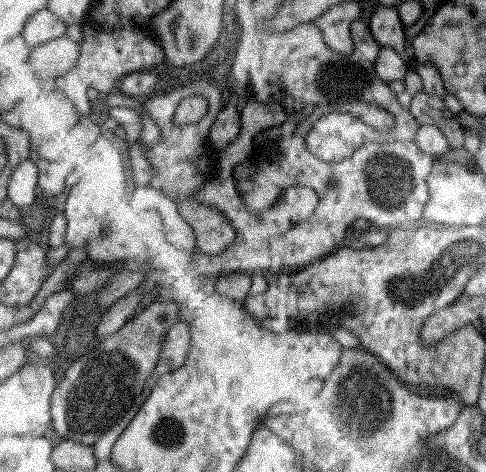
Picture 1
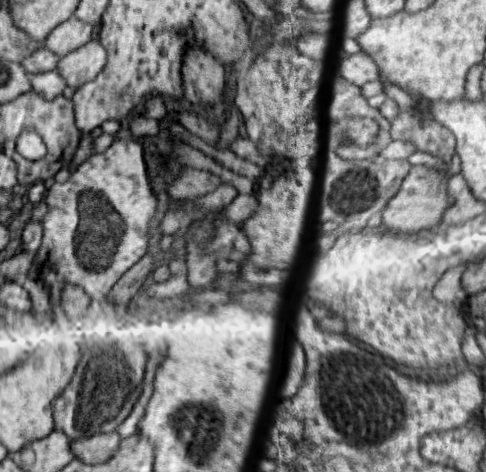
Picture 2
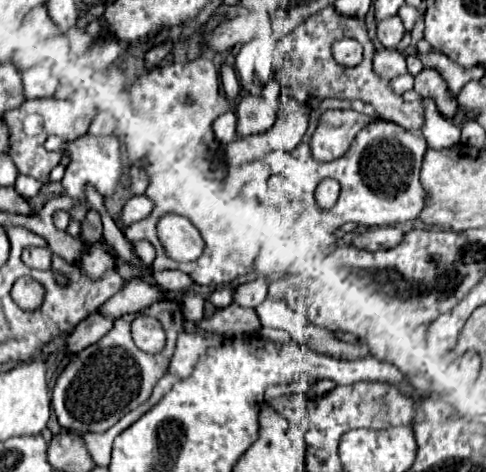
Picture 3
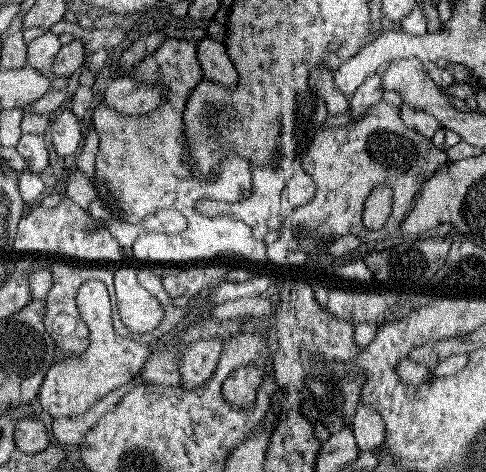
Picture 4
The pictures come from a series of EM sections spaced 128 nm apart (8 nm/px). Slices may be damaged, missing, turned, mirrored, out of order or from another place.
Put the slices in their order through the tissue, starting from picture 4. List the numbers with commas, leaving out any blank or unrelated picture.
4, 3, 1, 2

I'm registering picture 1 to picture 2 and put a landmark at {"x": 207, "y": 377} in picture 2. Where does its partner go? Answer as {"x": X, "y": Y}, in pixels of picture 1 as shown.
{"x": 189, "y": 388}

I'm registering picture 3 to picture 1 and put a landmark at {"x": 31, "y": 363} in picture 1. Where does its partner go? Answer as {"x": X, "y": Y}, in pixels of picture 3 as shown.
{"x": 34, "y": 358}

